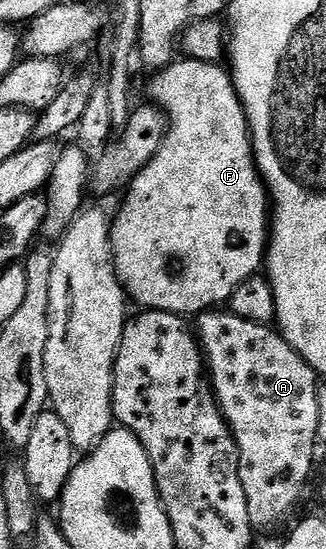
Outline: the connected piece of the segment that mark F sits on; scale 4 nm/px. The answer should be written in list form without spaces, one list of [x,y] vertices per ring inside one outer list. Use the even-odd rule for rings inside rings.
[[[181,57],[170,63],[168,67],[162,67],[153,79],[154,80],[149,85],[149,95],[153,98],[150,100],[165,112],[165,118],[169,121],[169,131],[165,135],[165,140],[159,149],[159,153],[138,175],[133,176],[131,182],[128,184],[128,187],[130,187],[129,192],[125,195],[125,204],[118,209],[117,219],[115,215],[115,218],[112,220],[109,236],[113,242],[113,263],[117,266],[117,276],[119,277],[122,287],[125,288],[126,296],[128,296],[132,302],[134,299],[139,305],[138,308],[148,309],[150,311],[166,311],[167,313],[175,313],[182,317],[196,317],[210,309],[216,308],[218,305],[228,304],[231,293],[235,293],[235,289],[239,289],[239,285],[243,285],[243,281],[247,281],[247,277],[258,274],[258,272],[262,270],[263,264],[267,259],[267,244],[269,242],[269,229],[271,226],[271,200],[268,191],[265,189],[265,180],[262,179],[261,174],[257,172],[257,162],[253,159],[253,141],[249,137],[249,122],[245,116],[245,110],[241,104],[241,99],[238,97],[237,90],[233,84],[232,74],[230,74],[224,66],[208,63],[207,61],[195,61],[194,59]]]

